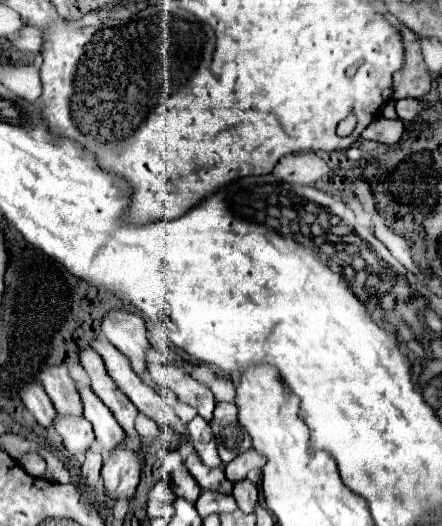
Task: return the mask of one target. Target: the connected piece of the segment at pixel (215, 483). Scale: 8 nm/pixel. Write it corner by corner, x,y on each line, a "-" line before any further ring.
196,453
188,455
186,467
188,467
188,471
192,473
192,477
198,481
198,485
202,489
206,489
206,491
220,491
220,493
232,493
234,483
226,479
224,469
220,469
220,467
218,469
206,467

